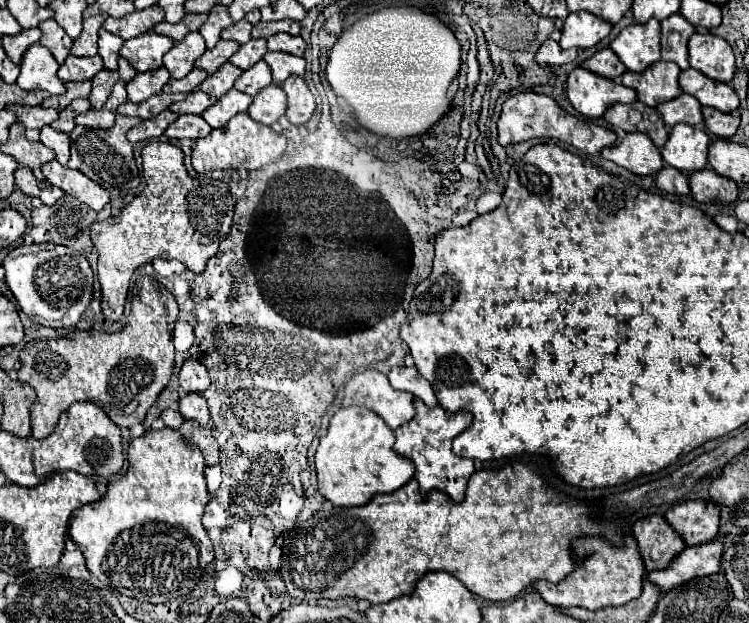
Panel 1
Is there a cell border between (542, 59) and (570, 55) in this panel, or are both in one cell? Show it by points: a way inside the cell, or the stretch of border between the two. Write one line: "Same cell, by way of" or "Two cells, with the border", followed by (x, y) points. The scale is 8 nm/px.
Same cell, by way of (557, 58)

